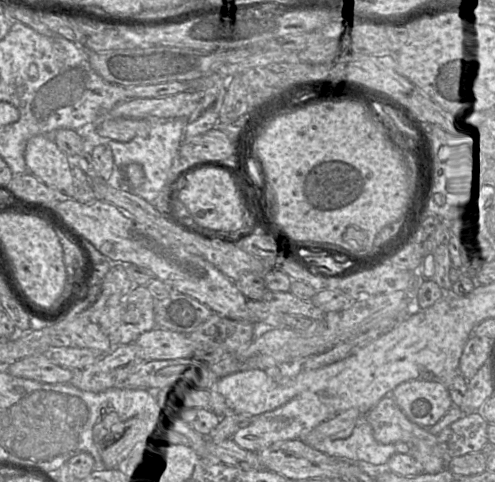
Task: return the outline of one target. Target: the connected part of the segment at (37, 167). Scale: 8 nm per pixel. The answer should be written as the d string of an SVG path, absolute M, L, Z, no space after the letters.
M49 135L30 138L24 157L29 173L72 199L74 177L69 157L58 148Z

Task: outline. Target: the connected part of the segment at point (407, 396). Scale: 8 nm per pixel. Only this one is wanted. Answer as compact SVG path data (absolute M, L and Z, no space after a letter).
M427 379L406 381L390 396L409 420L424 428L439 422L453 406L448 387Z

